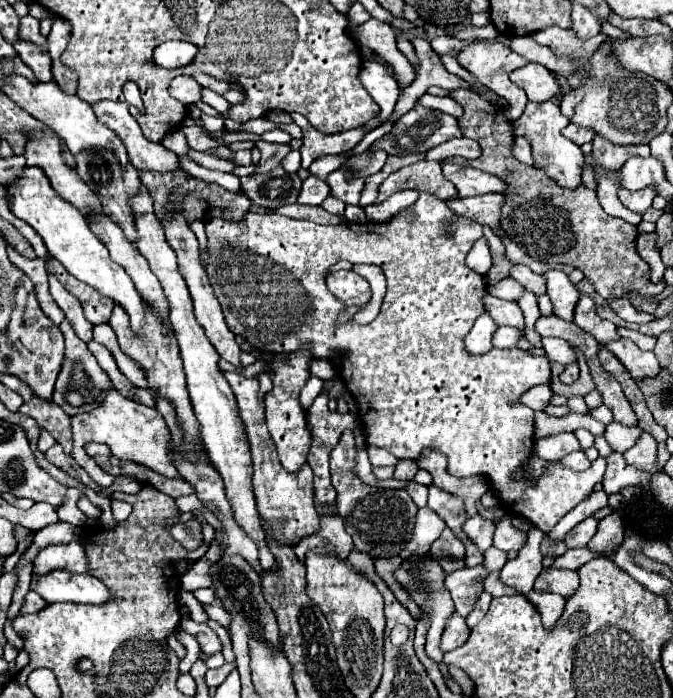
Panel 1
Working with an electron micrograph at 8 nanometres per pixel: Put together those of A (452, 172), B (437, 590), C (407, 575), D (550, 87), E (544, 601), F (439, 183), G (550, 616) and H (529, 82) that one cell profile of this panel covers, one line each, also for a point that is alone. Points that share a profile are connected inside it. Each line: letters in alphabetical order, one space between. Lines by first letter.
A
B C
D H
E G
F

